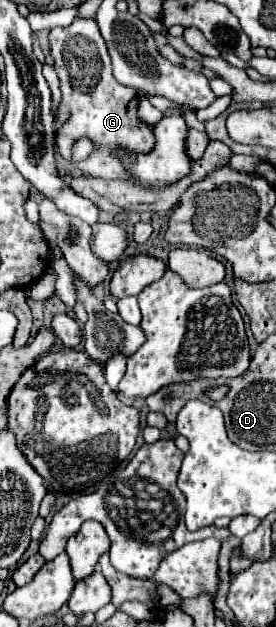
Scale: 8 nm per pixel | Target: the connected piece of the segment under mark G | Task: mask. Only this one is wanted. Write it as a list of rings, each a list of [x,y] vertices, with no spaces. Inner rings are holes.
[[[75,18],[67,28],[53,28],[49,34],[49,46],[51,46],[51,56],[55,60],[55,70],[59,74],[61,92],[63,92],[59,116],[55,120],[57,124],[55,144],[61,156],[67,162],[73,162],[71,160],[73,140],[77,140],[79,136],[89,136],[101,148],[93,152],[87,160],[73,162],[73,164],[79,170],[83,170],[85,176],[105,178],[105,180],[113,180],[113,178],[125,180],[125,170],[121,168],[121,162],[115,158],[113,148],[121,144],[131,152],[151,152],[155,144],[153,126],[145,124],[137,116],[137,104],[143,98],[141,92],[133,88],[125,88],[113,78],[107,46],[99,34],[95,20]]]

